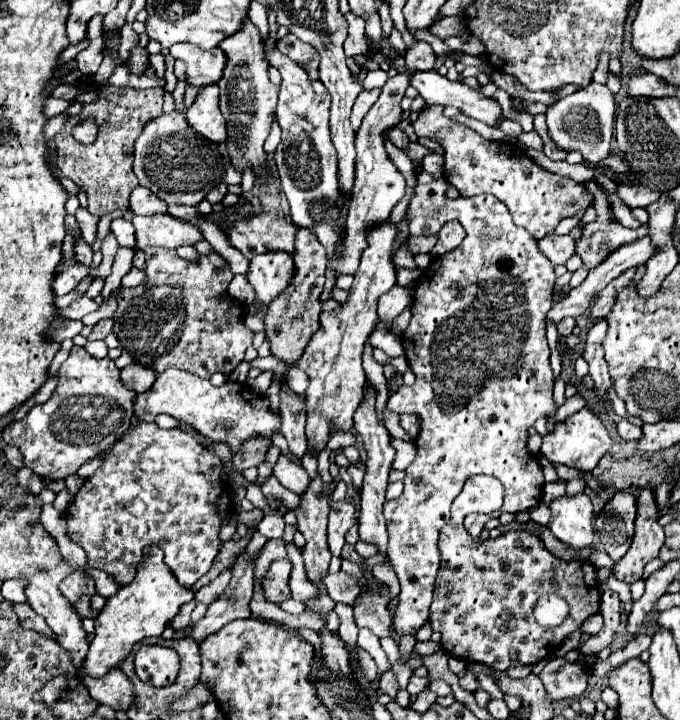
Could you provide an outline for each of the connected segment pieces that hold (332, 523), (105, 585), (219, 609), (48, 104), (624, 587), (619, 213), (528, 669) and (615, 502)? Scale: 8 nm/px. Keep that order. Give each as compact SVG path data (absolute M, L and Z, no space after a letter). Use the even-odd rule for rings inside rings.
M343 500L343 502L333 502L331 504L327 538L329 538L329 548L335 556L341 554L347 530L357 522L355 520L355 508L357 506L355 506L353 500Z
M87 565L87 574L94 579L97 593L105 598L113 596L119 589L119 585L115 582L113 576L102 570Z
M235 562L233 578L227 590L209 606L207 614L193 626L191 636L201 644L209 634L237 618L249 618L249 602L255 592L255 566L251 562Z
M47 98L45 100L45 114L51 118L51 116L55 116L55 114L59 114L59 112L67 112L67 108L71 106L73 102L69 102L69 100L59 100L59 98Z
M611 573L605 580L605 584L612 591L618 594L622 602L633 602L630 592L630 585L625 582L617 580L613 573Z
M616 192L608 196L608 201L611 204L615 217L620 224L631 229L637 229L641 226L641 223L633 217L631 209L625 205Z
M511 652L511 658L513 658L513 662L507 670L507 674L510 678L522 679L532 672L533 666L519 664L517 661L517 654L515 654L515 652Z
M615 490L603 510L597 514L595 528L599 530L599 542L613 562L619 562L633 540L633 526L637 514L637 500L633 494Z

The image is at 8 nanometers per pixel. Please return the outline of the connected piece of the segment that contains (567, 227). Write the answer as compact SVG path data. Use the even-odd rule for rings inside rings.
M582 208L581 210L578 211L578 213L574 217L561 220L561 222L557 225L557 227L554 230L555 234L557 235L569 234L570 231L578 224L581 217L584 215L585 211L586 208Z

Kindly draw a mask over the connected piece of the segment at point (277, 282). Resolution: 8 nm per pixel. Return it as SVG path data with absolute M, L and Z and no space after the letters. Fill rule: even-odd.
M267 252L251 260L247 280L255 290L255 306L261 320L267 314L267 306L291 284L293 276L295 264L287 252Z

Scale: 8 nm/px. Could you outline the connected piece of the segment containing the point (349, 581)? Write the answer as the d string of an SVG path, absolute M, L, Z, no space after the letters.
M345 572L325 574L325 576L321 578L321 582L325 584L327 594L329 594L335 602L347 602L347 604L353 604L355 596L359 594L357 582L355 582L351 576L347 576Z

